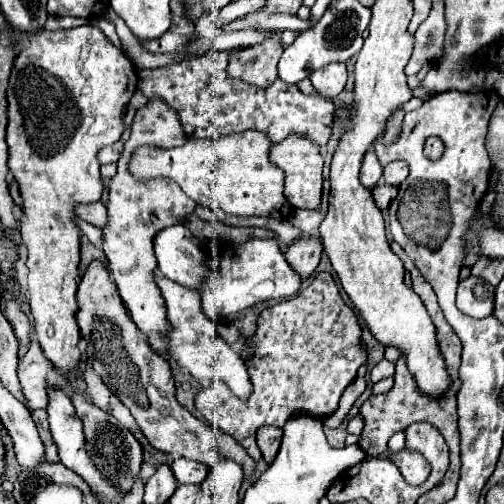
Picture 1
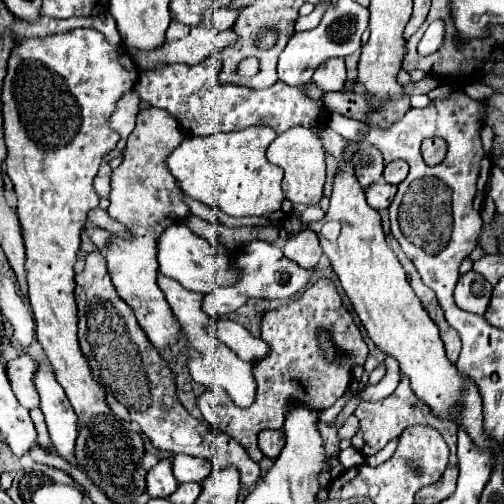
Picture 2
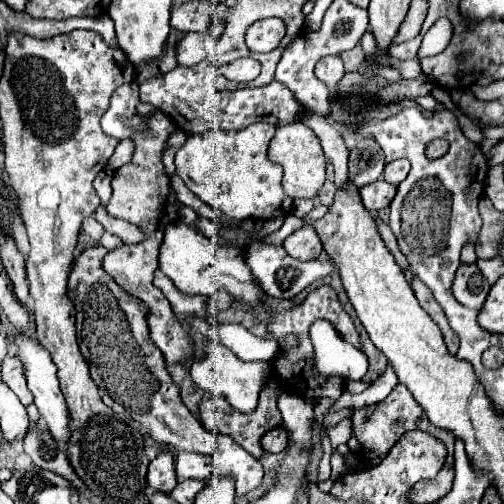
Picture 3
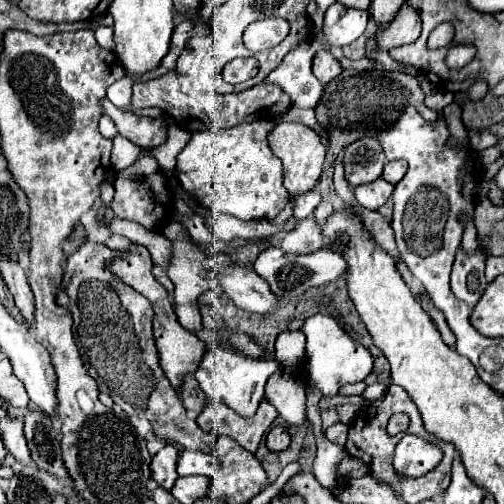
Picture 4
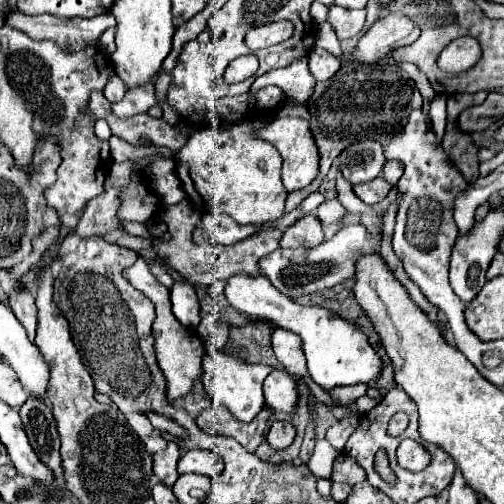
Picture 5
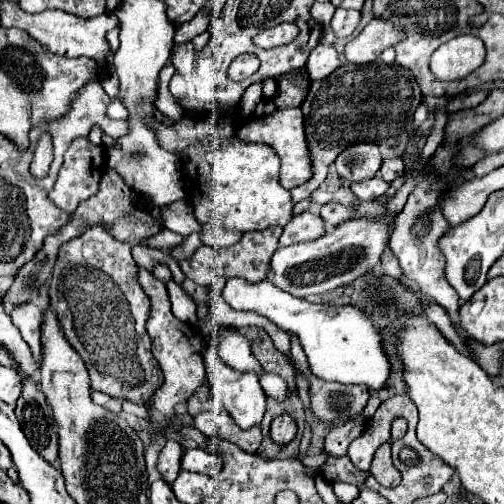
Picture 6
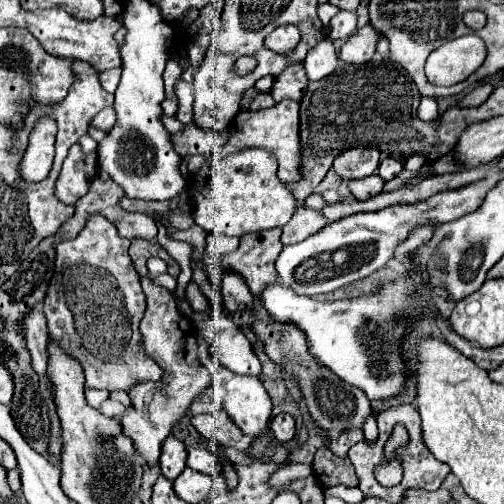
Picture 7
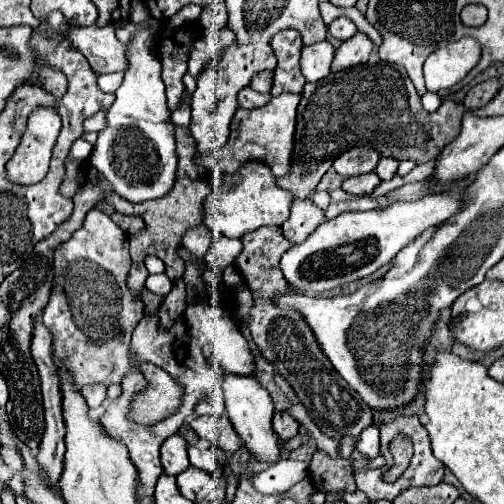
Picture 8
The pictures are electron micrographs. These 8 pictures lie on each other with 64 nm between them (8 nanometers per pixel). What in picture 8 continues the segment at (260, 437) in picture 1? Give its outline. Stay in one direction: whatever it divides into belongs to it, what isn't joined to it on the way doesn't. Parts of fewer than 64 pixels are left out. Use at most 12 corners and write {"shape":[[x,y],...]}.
{"shape":[[288,412],[272,420],[276,436],[286,442],[298,434],[300,424]]}

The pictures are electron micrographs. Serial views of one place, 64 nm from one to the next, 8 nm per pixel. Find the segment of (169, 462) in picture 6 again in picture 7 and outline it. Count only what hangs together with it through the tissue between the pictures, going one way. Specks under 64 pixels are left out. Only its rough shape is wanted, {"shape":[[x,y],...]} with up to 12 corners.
{"shape":[[166,438],[160,468],[174,480],[186,468],[186,446]]}

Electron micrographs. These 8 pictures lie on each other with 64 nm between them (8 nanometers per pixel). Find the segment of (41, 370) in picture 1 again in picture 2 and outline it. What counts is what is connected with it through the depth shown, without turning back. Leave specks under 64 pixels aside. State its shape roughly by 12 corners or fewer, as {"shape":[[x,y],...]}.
{"shape":[[30,354],[8,362],[8,380],[18,402],[38,408],[34,386],[36,358]]}

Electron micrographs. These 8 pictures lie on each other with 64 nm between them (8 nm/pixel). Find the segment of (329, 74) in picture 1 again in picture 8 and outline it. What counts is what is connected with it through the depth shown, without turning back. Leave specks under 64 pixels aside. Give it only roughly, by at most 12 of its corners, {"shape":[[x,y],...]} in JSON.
{"shape":[[328,40],[306,46],[300,60],[308,82],[330,74],[334,46]]}

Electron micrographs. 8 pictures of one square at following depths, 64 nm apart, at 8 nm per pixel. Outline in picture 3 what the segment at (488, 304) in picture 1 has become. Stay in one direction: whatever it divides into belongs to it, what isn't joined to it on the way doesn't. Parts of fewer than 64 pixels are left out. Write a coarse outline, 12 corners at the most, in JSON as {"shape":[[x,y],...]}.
{"shape":[[476,264],[460,266],[456,300],[480,310],[490,284]]}

